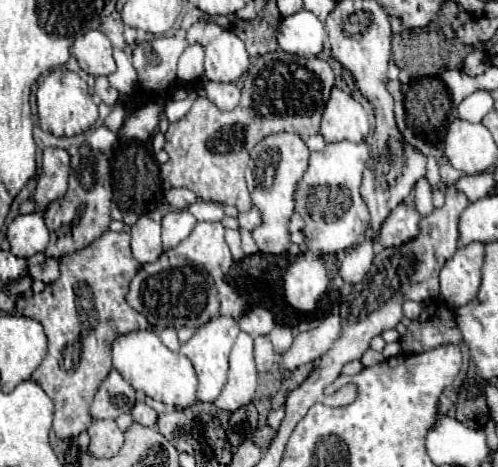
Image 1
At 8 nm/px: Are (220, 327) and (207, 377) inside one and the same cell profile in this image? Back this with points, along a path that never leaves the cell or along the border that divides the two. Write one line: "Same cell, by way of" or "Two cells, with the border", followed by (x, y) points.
Same cell, by way of (208, 352)

